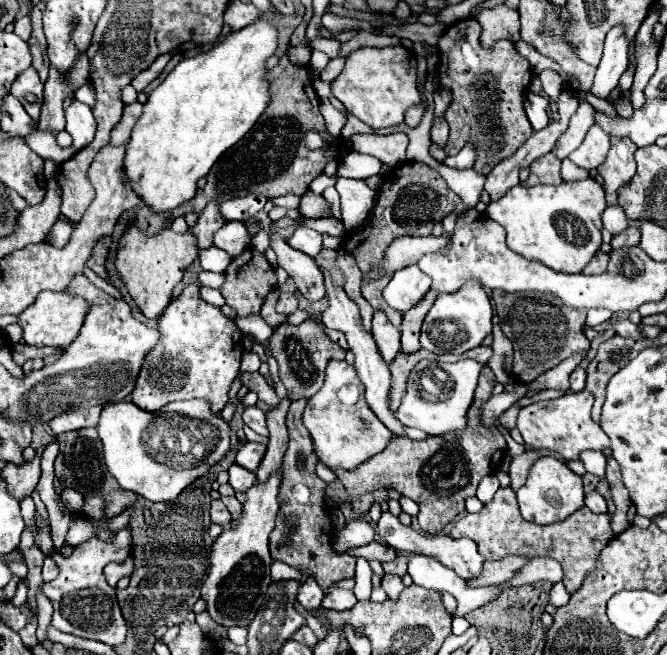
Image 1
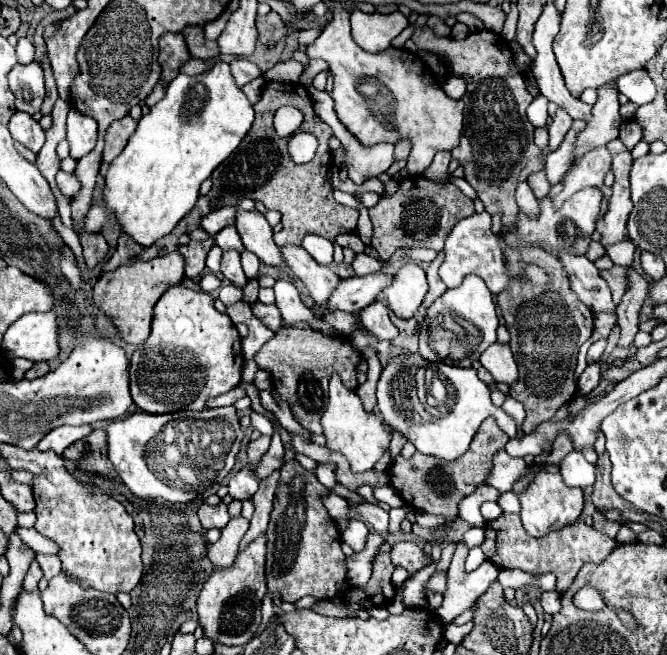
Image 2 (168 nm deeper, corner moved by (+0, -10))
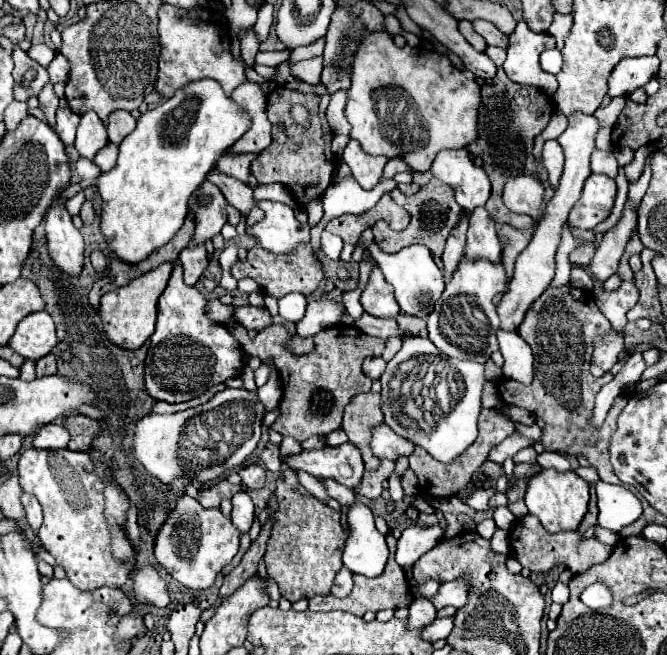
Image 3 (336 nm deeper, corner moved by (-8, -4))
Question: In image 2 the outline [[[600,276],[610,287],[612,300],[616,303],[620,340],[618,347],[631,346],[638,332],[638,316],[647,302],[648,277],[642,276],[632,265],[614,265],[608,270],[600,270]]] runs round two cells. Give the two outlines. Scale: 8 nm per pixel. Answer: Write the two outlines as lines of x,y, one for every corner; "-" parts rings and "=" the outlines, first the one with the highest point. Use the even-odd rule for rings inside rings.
614,265
608,270
600,270
599,274
608,283
612,300
618,305
627,288
626,267
=
632,265
626,267
627,288
621,302
618,303
616,312
620,328
618,347
631,346
638,332
638,316
647,302
648,277
642,276

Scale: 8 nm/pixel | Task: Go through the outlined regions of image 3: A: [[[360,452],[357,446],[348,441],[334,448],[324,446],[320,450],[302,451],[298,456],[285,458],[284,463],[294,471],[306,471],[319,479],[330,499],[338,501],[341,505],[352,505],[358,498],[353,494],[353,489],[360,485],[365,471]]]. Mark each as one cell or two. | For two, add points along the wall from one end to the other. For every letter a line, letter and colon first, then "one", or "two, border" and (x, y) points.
A: two, border (318, 478), (329, 477), (352, 489)

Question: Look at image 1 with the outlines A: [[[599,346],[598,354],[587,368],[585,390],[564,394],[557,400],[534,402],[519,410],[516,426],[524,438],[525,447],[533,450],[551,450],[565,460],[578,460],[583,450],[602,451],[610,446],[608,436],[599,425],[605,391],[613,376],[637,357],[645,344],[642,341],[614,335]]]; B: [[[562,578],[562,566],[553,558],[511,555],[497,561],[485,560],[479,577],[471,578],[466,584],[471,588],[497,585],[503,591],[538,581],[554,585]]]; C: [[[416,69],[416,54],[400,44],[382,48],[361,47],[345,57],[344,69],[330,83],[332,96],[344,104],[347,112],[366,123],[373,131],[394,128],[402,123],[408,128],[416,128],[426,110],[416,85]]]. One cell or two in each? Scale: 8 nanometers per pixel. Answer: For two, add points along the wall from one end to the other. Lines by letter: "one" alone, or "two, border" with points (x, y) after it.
A: two, border (585, 389), (593, 396), (590, 415), (598, 423)
B: two, border (528, 557), (508, 579), (498, 586)
C: two, border (421, 103), (412, 105), (404, 113), (404, 122)

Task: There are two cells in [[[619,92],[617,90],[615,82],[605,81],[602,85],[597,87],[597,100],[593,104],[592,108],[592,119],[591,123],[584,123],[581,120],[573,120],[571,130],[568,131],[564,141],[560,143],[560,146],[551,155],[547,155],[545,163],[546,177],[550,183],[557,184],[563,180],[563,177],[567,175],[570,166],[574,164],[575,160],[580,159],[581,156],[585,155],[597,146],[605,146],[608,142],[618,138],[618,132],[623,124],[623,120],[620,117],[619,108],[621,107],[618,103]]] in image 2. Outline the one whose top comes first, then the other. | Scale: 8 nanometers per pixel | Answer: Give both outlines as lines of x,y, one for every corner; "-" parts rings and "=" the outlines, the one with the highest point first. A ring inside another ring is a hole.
605,81
602,85
598,85
597,100
591,107
591,123
587,123
575,142
575,160
580,159
593,148
605,146
618,138
620,125
623,124
619,113
621,106
618,103
618,95
615,82
=
573,120
571,130
568,131
564,141
560,143
560,146
551,155
547,155
547,159
543,162
545,163
546,177
550,183
557,184
563,180
563,177
567,175
570,166
574,164
575,157
575,142
577,142
578,134
581,134
583,129
585,129
587,123
581,120

